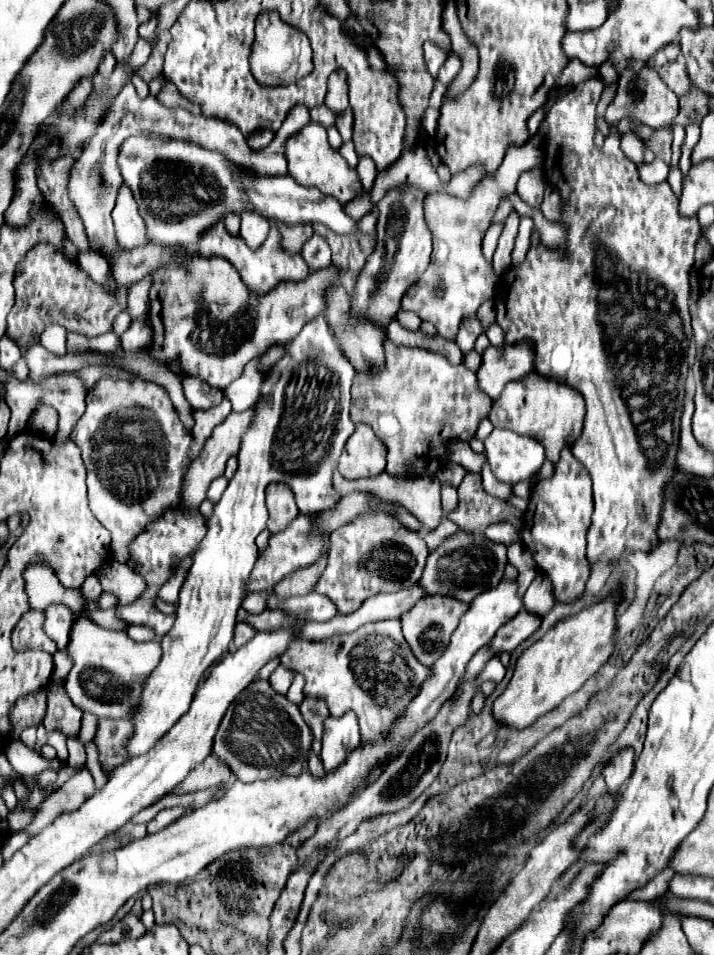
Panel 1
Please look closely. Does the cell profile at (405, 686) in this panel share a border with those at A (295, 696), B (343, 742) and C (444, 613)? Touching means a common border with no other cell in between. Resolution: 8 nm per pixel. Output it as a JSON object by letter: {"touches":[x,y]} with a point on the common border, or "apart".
{"A":{"touches":[303,682]},"B":{"touches":[356,721]},"C":{"touches":[410,647]}}

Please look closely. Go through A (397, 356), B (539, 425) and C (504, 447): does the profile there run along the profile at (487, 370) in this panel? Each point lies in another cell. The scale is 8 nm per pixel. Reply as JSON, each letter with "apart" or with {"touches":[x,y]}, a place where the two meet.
{"A":{"touches":[481,390]},"B":{"touches":[510,382]},"C":"apart"}

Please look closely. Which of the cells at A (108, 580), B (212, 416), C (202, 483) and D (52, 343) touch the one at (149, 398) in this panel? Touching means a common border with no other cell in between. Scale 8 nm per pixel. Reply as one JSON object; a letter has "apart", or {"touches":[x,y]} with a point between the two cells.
{"A":{"touches":[119,561]},"B":{"touches":[191,446]},"C":{"touches":[180,485]},"D":"apart"}

